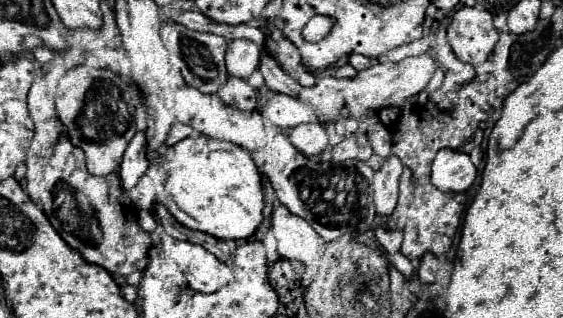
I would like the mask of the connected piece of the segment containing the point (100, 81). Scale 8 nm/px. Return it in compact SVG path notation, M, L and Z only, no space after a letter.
M87 64L73 66L55 86L55 110L59 122L65 126L67 138L73 146L81 148L87 156L87 168L93 176L107 176L117 172L129 146L135 136L135 104L131 100L135 88L111 70L91 68Z

